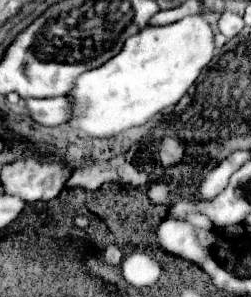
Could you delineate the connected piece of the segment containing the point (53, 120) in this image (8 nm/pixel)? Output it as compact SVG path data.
M29 98L25 100L27 104L27 116L41 124L41 126L59 126L63 124L69 114L67 114L67 100L65 98Z

